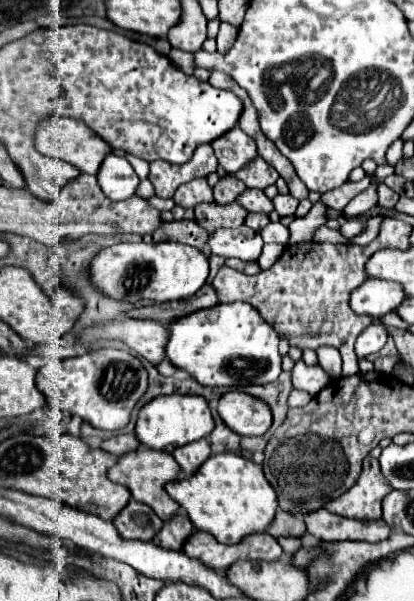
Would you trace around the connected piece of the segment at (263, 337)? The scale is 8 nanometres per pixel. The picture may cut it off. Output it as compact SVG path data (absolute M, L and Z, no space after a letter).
M246 302L216 304L212 308L196 310L166 324L168 342L166 358L196 378L202 386L246 386L274 382L280 368L278 334L262 320L260 312Z

